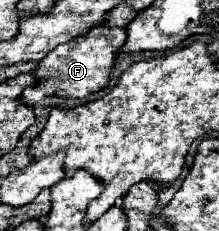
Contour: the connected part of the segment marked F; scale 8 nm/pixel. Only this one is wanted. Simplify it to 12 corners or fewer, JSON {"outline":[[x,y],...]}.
{"outline":[[94,26],[38,62],[20,102],[108,84],[124,28]]}

